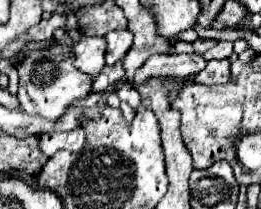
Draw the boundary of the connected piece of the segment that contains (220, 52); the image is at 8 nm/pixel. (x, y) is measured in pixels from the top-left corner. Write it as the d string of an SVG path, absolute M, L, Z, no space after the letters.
M217 42L211 50L207 50L203 54L205 60L223 60L223 58L229 58L233 54L233 44L231 42Z

